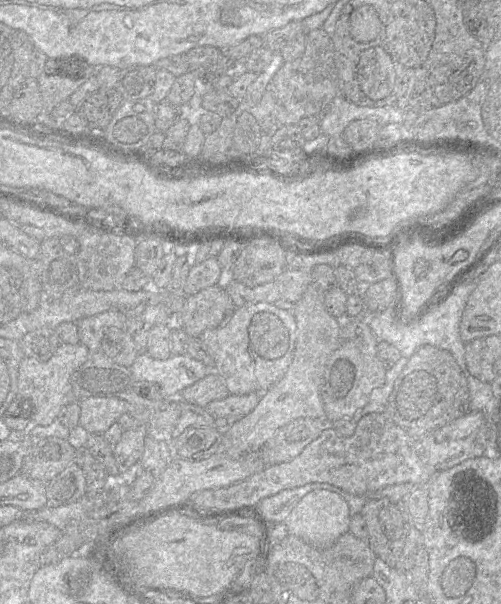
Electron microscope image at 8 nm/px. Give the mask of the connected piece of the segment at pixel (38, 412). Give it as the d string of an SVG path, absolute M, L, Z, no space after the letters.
M62 342L52 357L46 361L24 356L19 365L16 400L22 402L22 407L24 403L30 403L28 405L34 409L33 424L44 426L51 424L62 407L76 401L71 375L88 360L90 354L90 350L80 342L77 344Z

